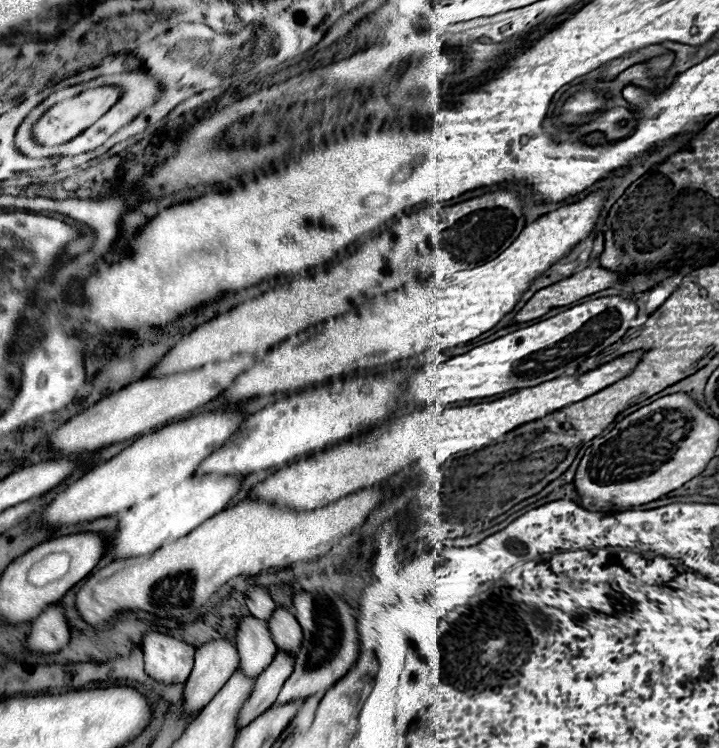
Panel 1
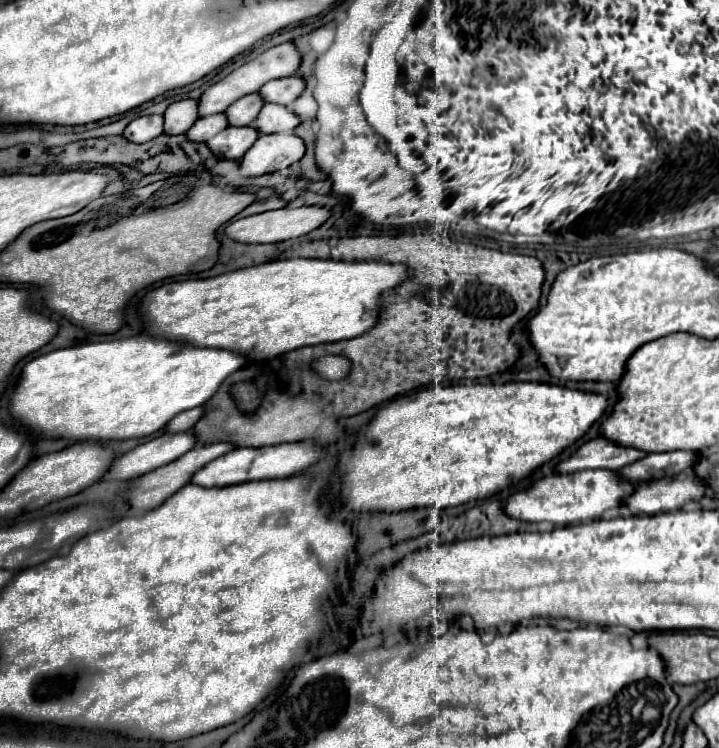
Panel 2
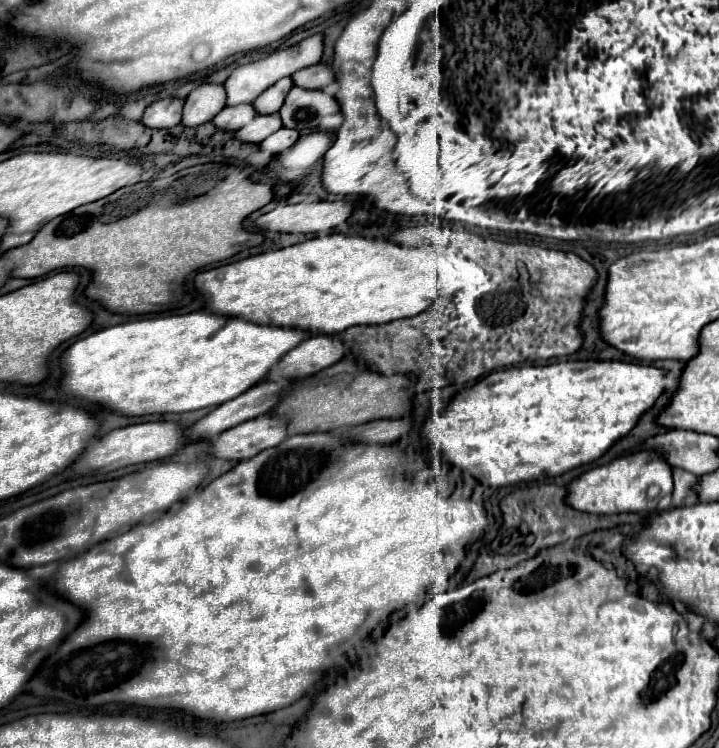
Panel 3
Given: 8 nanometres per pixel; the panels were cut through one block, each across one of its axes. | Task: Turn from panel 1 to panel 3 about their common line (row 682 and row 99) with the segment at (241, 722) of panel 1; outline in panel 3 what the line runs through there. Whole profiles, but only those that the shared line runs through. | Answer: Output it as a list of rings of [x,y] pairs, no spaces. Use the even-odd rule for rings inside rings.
[[[282,78],[282,80],[278,80],[278,84],[270,86],[266,92],[262,92],[262,96],[258,96],[254,100],[254,108],[258,108],[258,114],[278,112],[282,108],[282,102],[284,102],[290,88],[292,88],[292,80]]]

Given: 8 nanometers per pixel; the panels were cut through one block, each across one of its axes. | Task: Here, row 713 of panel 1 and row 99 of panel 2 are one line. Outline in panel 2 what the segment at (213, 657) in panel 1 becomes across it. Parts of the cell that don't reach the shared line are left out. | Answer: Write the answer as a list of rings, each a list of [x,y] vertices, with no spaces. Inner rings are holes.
[[[186,98],[180,102],[174,102],[164,112],[164,132],[166,134],[186,134],[190,126],[198,120],[198,100]]]

